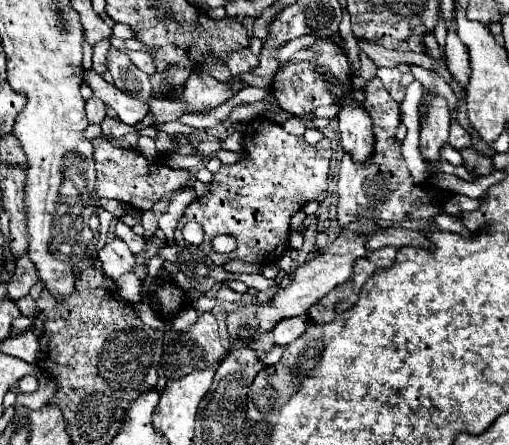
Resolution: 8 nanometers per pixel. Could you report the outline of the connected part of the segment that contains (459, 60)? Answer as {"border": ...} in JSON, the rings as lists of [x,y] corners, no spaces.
{"border":[[[455,19],[451,25],[451,31],[447,33],[447,51],[445,51],[445,63],[453,75],[453,79],[467,89],[467,75],[469,75],[469,59],[467,59],[467,47],[459,41],[455,35]]]}

